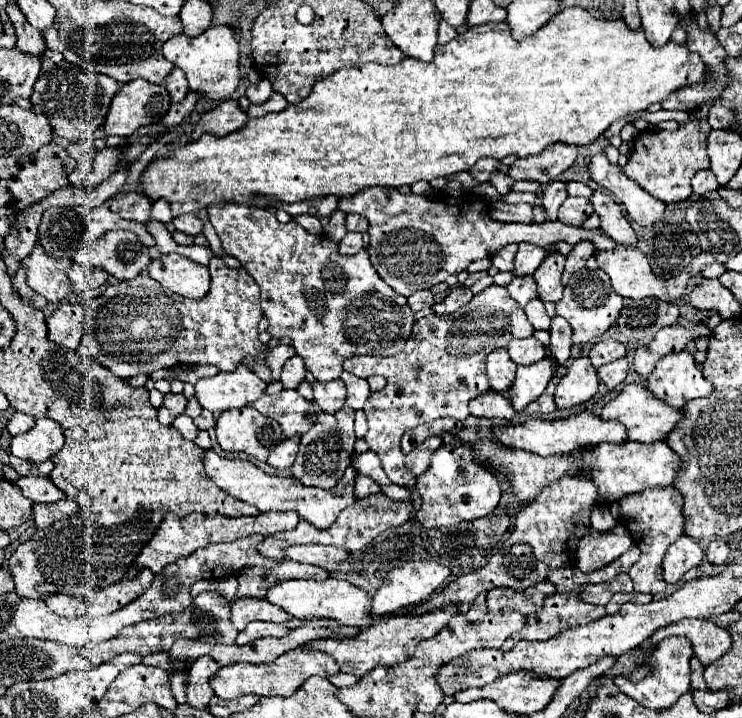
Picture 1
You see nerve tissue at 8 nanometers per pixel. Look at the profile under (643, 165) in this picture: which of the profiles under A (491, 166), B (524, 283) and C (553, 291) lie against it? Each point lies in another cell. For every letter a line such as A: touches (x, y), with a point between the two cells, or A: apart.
A: apart
B: apart
C: apart

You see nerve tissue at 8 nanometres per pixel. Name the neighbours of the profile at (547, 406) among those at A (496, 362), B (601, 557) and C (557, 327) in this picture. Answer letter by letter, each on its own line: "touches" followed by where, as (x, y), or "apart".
A: apart
B: apart
C: touches (554, 357)

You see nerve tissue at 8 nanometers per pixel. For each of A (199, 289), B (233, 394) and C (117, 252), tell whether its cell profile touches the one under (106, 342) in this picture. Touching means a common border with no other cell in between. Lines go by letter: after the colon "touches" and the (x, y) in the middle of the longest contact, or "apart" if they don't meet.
A: touches (178, 293)
B: touches (230, 370)
C: touches (131, 278)

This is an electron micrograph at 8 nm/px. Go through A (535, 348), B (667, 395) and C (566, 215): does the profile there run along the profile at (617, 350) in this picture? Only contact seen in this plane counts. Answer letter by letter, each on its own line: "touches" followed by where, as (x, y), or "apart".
A: apart
B: apart
C: apart

